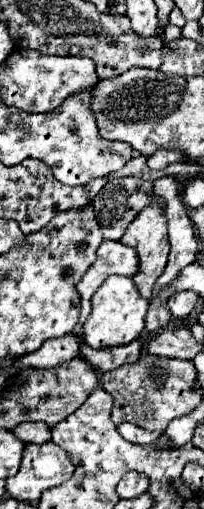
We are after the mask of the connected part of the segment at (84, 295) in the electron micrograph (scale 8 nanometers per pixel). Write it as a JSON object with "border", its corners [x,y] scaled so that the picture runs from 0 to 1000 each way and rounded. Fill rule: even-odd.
{"border":[[[510,472],[480,487],[480,507],[441,523],[441,530],[402,542],[382,554],[382,574],[392,574],[392,625],[363,654],[392,658],[402,639],[441,619],[441,585],[451,578],[490,566],[490,558],[549,542],[657,542],[657,534],[686,534],[686,511],[667,503],[667,491],[637,483],[608,483],[588,475],[539,475]]]}

